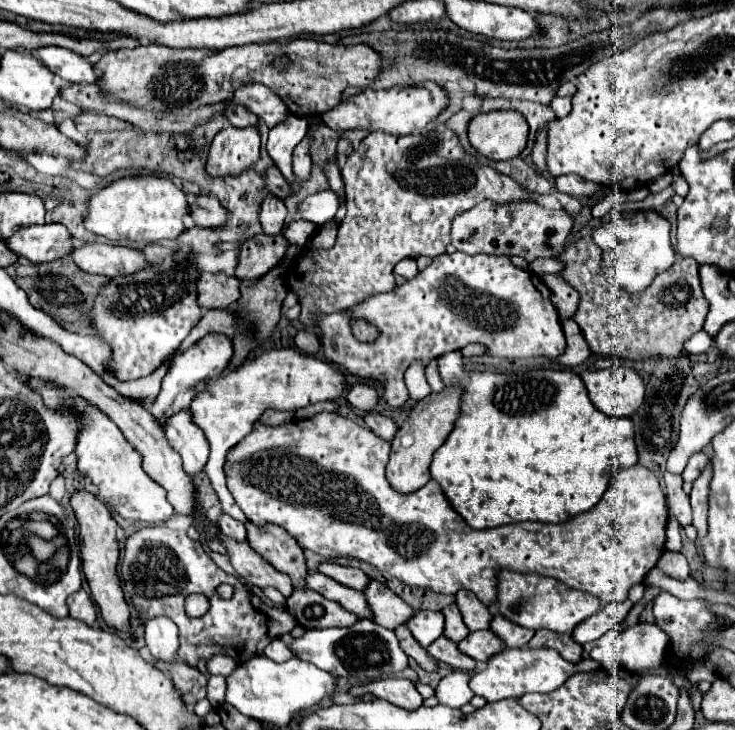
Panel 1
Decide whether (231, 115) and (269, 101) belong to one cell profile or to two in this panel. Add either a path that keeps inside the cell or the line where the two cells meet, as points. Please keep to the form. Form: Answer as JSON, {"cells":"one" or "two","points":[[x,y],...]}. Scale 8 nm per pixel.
{"cells":"two","points":[[229,104],[235,103],[243,105],[244,107],[247,107],[250,111],[252,111],[252,113],[255,113],[260,119]]}

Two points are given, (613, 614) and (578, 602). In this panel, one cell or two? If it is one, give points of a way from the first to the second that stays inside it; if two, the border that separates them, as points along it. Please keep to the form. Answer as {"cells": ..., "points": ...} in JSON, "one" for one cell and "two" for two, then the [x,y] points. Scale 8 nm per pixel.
{"cells":"two","points":[[572,634],[572,631],[584,619],[591,617],[594,613],[598,613],[602,605]]}

